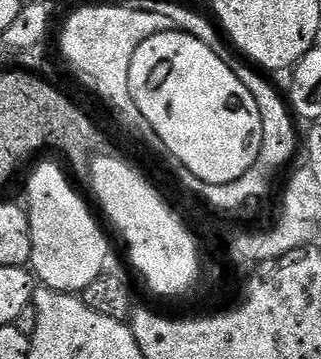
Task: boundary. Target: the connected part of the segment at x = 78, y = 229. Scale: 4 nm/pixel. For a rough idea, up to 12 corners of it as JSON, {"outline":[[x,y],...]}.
{"outline":[[57,163],[25,195],[31,270],[84,293],[110,266],[109,239]]}

